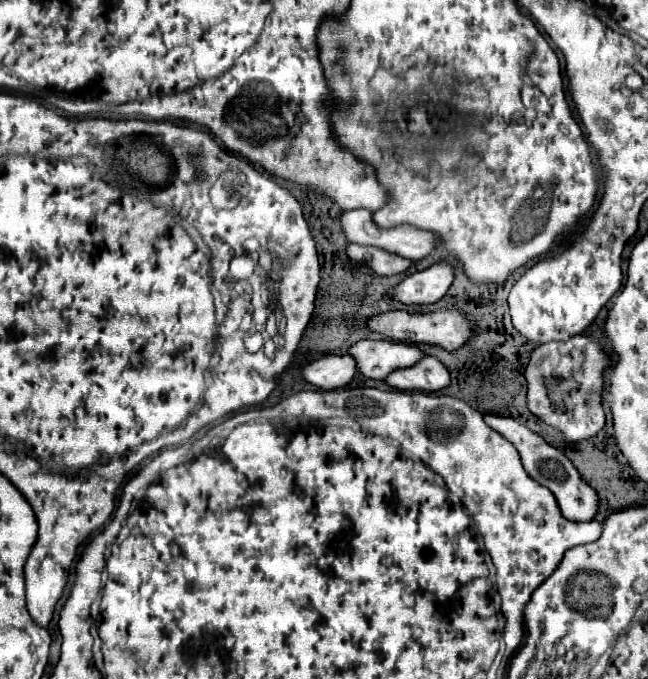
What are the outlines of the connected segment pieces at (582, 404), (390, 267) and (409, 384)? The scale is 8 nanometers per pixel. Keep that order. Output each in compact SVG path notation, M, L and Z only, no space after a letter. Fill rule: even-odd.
M574 336L568 342L540 344L526 366L528 408L546 424L558 428L568 442L578 442L596 436L606 420L602 406L604 370L610 366L610 356L592 336Z
M350 244L348 246L348 256L356 262L368 262L372 270L376 270L382 276L392 276L392 274L402 274L412 266L412 260L394 256L392 252L374 248L374 246L360 246L360 244Z
M426 356L426 360L420 360L412 368L392 372L386 382L398 390L438 392L450 386L450 372L438 358Z

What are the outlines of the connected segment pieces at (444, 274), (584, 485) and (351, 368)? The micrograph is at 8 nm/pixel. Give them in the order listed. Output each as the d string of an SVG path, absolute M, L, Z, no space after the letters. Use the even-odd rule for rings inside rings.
M438 262L422 272L408 276L392 290L392 296L404 304L434 304L448 292L452 282L454 266L448 262Z
M484 414L484 420L486 420L486 424L492 430L498 430L506 440L510 440L518 448L524 470L536 482L540 482L542 486L550 488L550 492L558 500L558 506L560 506L562 514L568 520L582 520L582 522L586 522L586 520L592 520L596 516L598 502L600 502L598 500L598 492L580 476L580 472L576 470L576 466L558 448L550 446L542 436L538 436L532 430L528 430L526 426L518 424L514 418L504 418L504 416L496 416L496 414Z
M342 354L342 356L322 356L320 360L310 362L304 368L302 376L322 390L336 390L344 388L344 384L350 384L356 372L358 366L354 364L354 358L350 354Z

